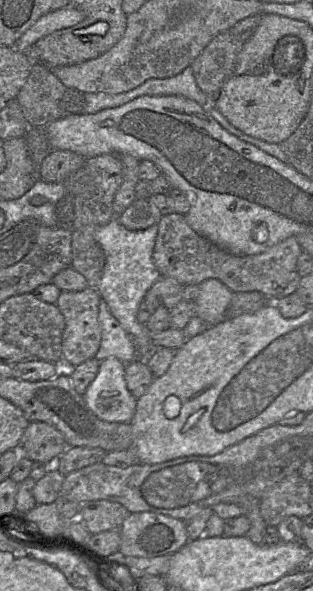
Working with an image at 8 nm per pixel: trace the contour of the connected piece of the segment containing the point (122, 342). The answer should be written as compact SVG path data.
M99 302L99 324L101 342L95 359L103 361L108 357L116 357L125 364L138 360L135 345L118 320L111 314L106 302Z

